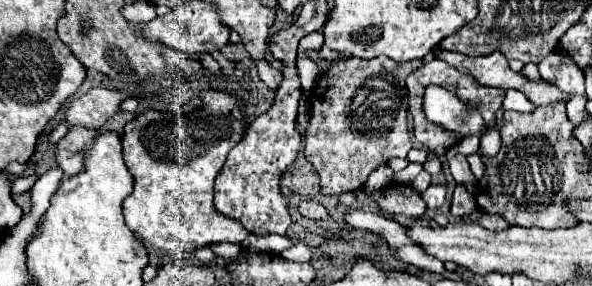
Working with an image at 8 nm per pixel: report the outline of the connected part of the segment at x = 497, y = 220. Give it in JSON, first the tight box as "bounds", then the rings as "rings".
{"bounds":[478,213,510,231],"rings":[[[486,213],[482,214],[478,223],[482,227],[492,231],[500,231],[510,227],[510,224],[508,224],[501,216]]]}

